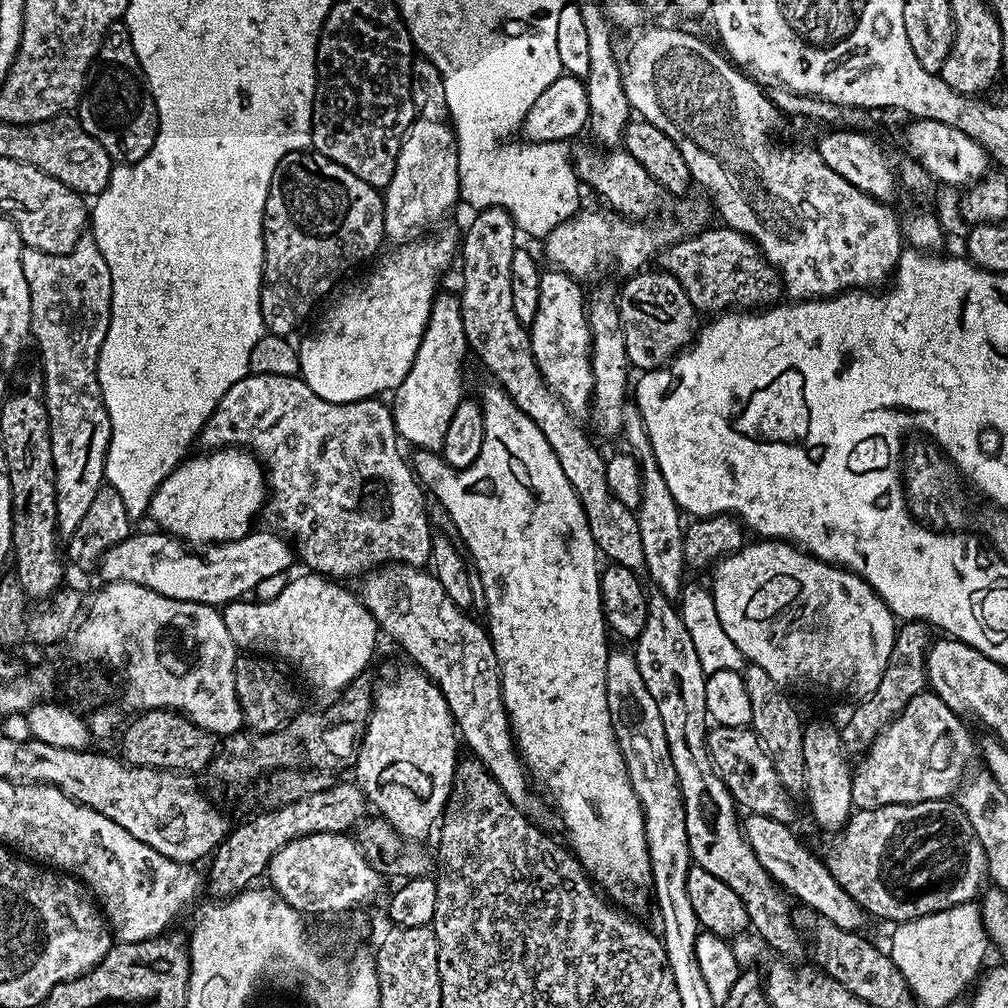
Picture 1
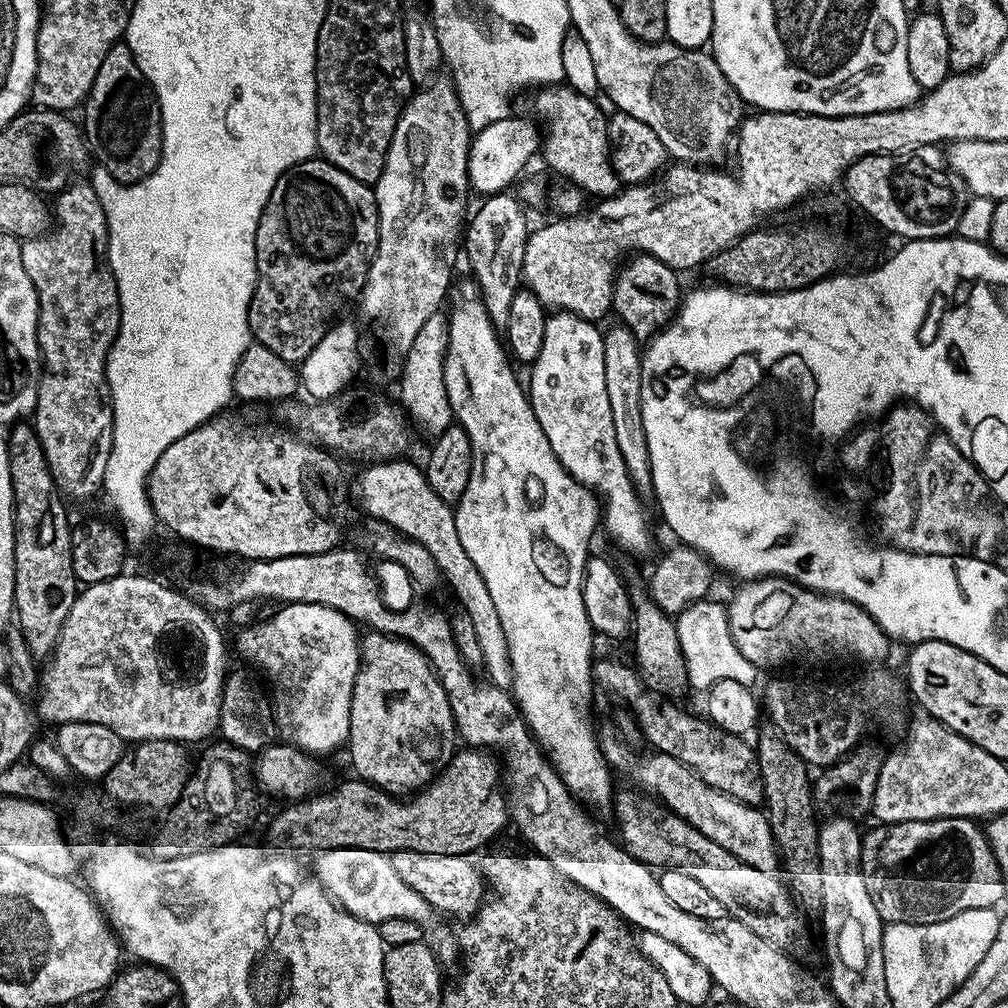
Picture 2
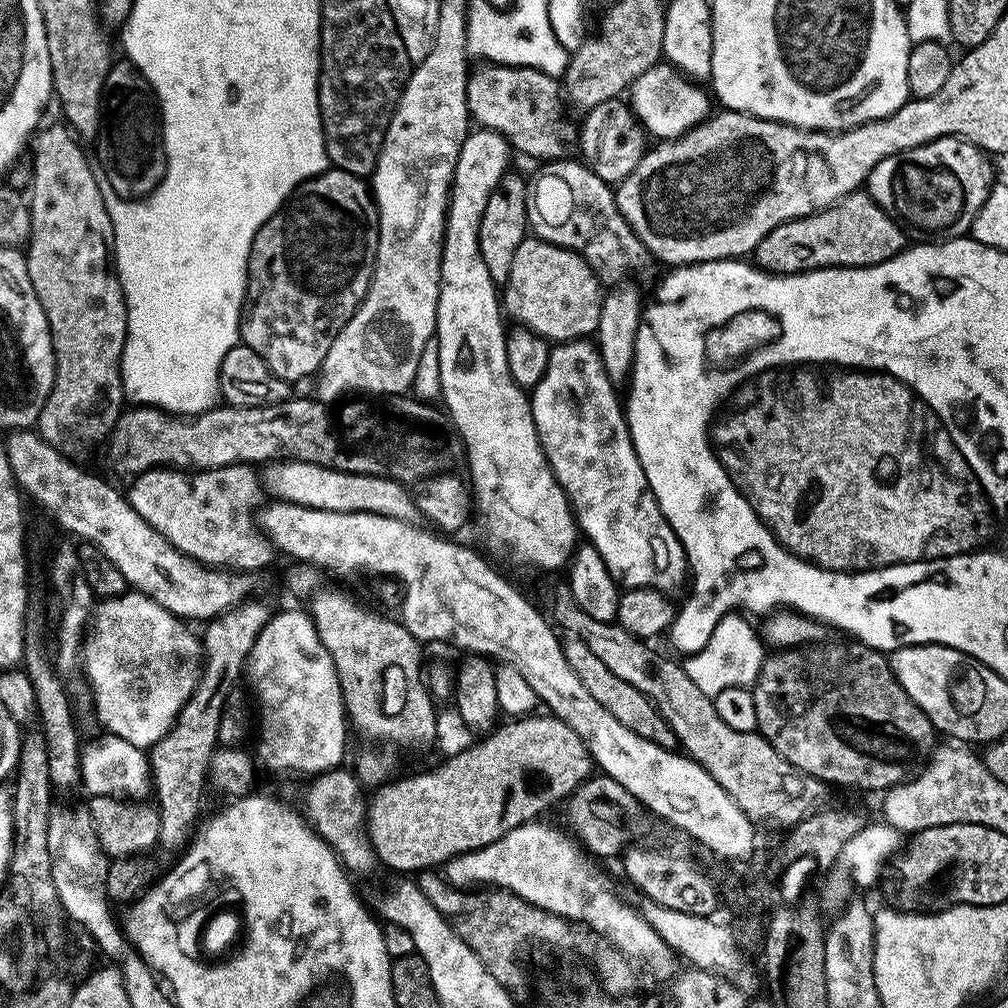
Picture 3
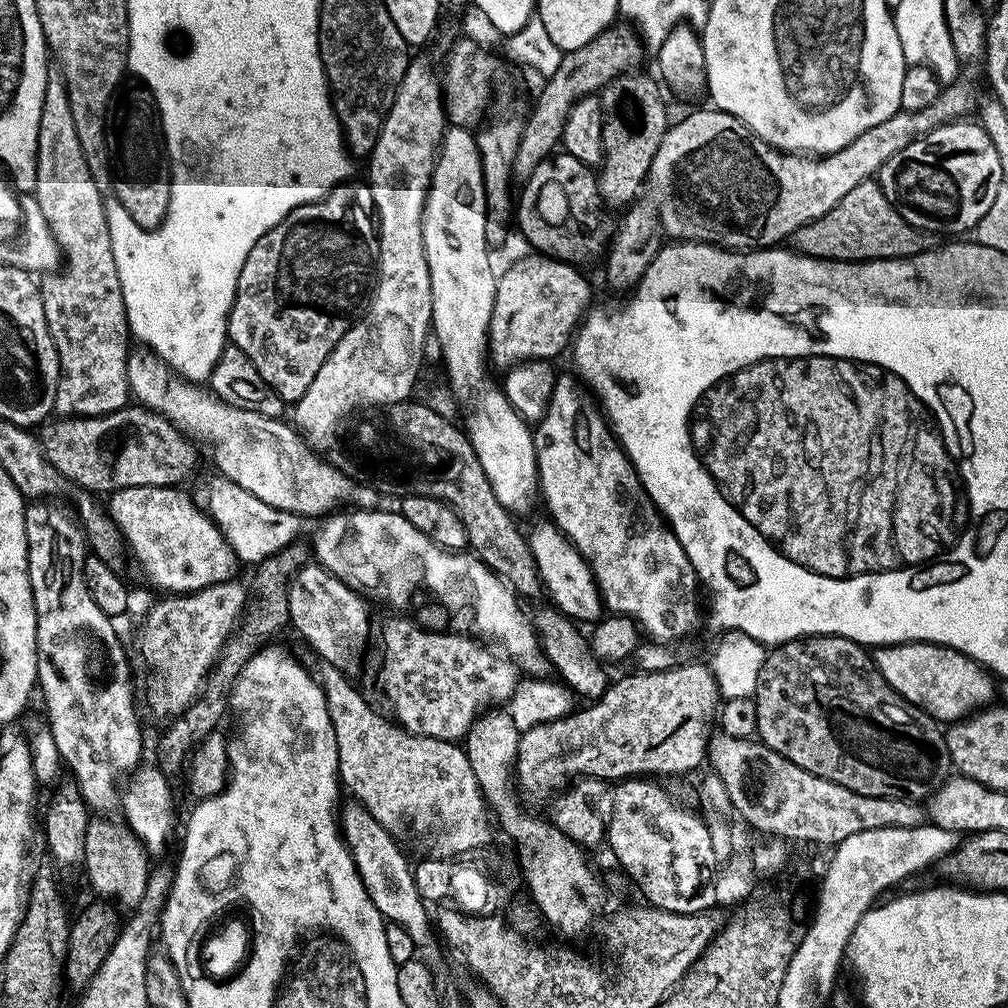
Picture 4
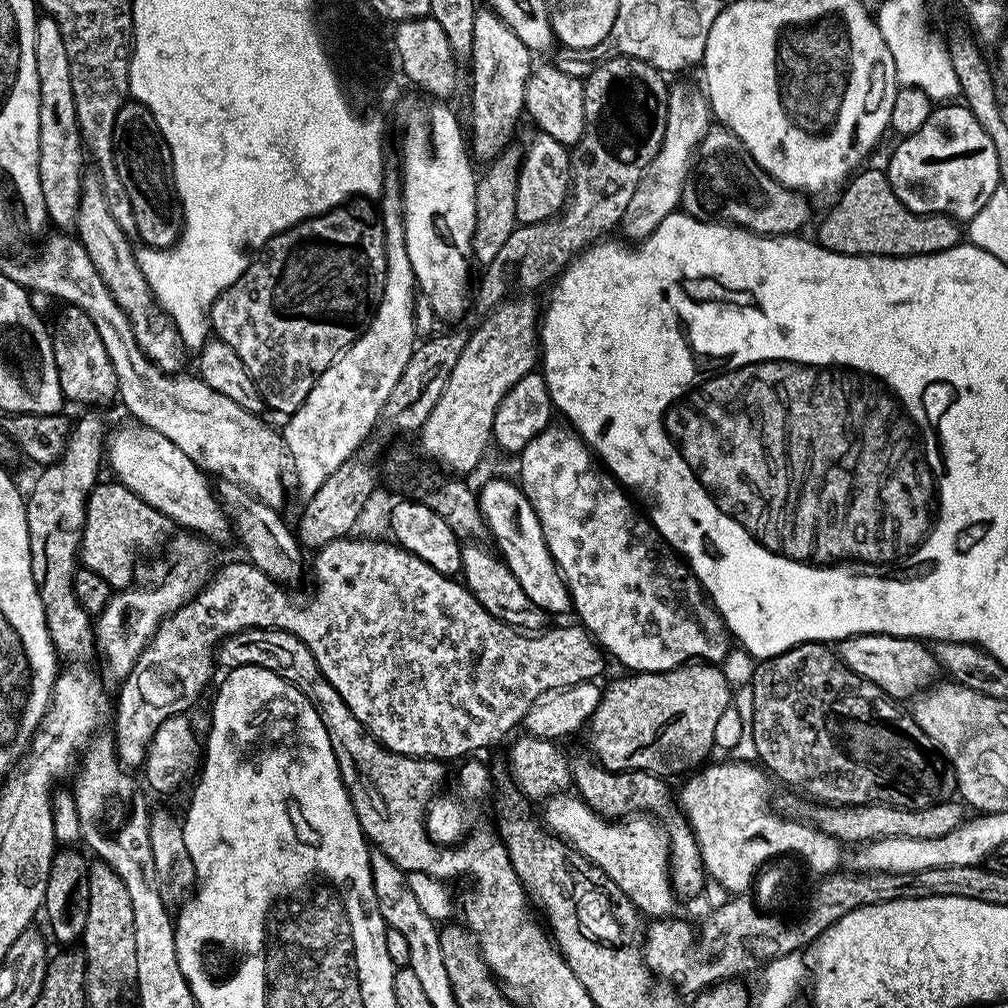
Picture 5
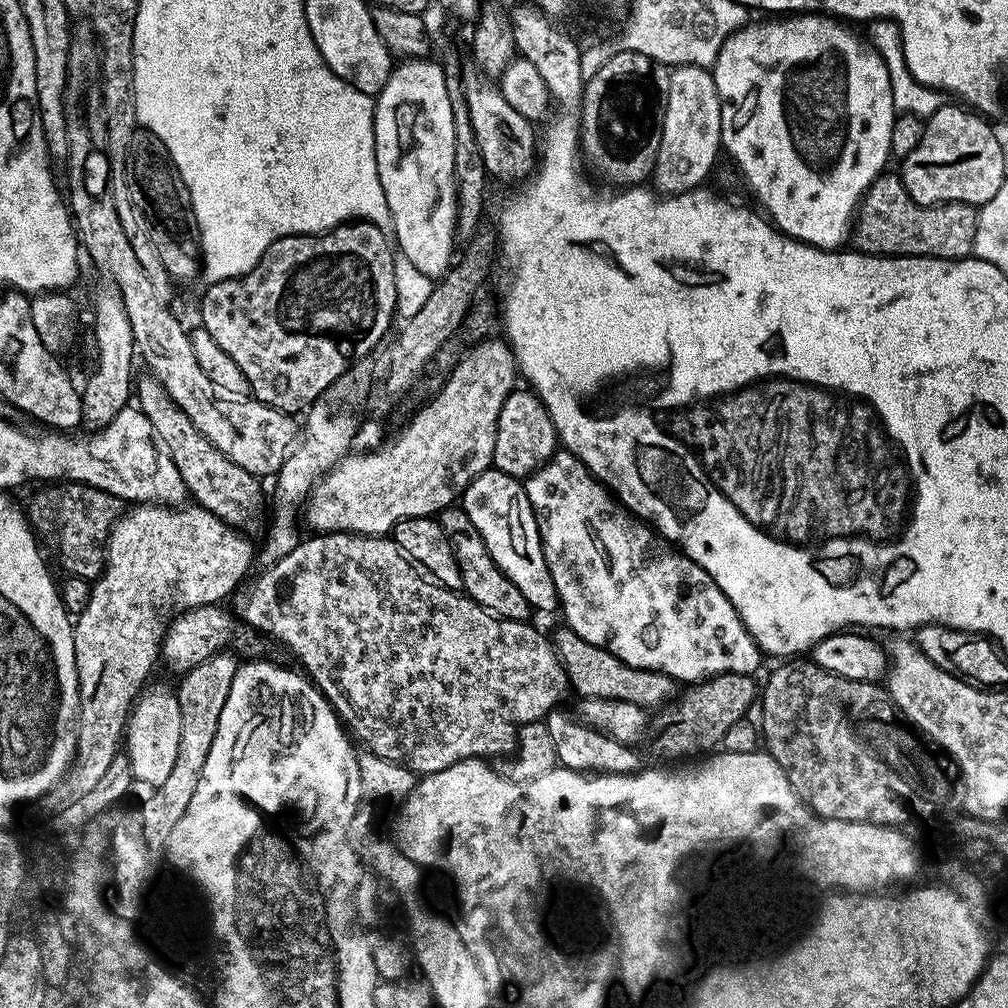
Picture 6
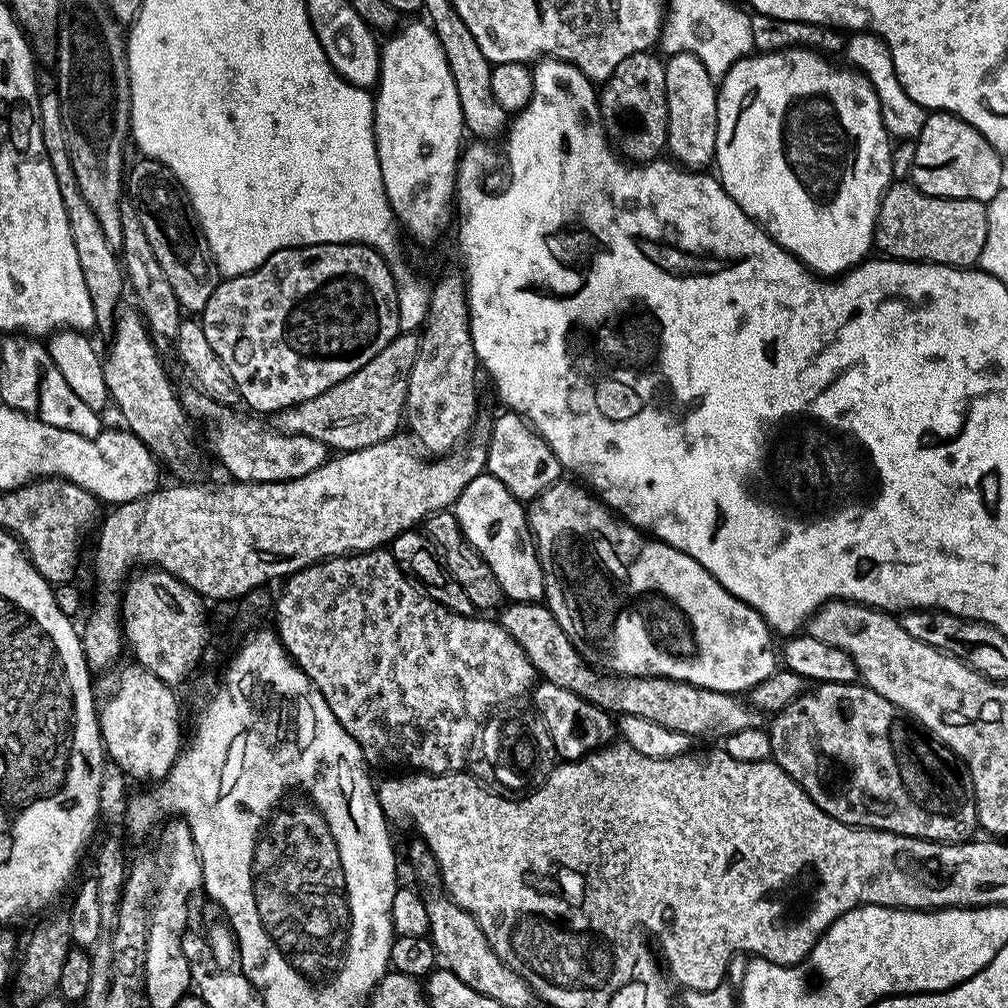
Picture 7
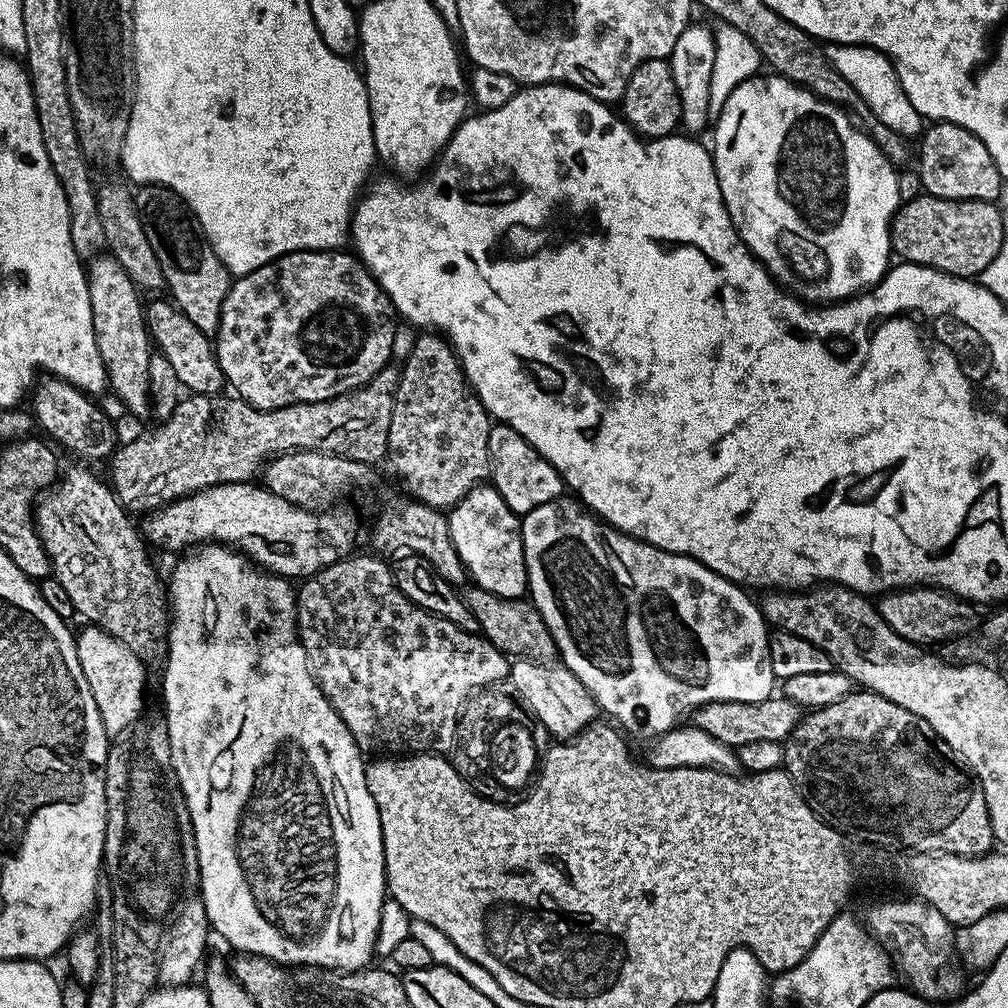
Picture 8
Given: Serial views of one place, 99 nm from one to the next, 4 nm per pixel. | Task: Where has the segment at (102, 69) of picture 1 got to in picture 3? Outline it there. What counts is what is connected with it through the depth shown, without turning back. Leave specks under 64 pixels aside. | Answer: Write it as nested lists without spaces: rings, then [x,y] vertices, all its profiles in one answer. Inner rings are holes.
[[[117,59],[115,63],[113,63],[111,70],[108,71],[108,77],[104,83],[104,102],[100,109],[100,132],[96,135],[94,147],[96,147],[97,156],[95,156],[95,159],[98,161],[98,164],[98,159],[100,159],[100,164],[104,167],[104,172],[102,172],[103,179],[110,182],[110,186],[123,200],[142,200],[145,196],[152,195],[152,191],[158,187],[161,178],[164,176],[164,166],[166,163],[164,158],[164,125],[160,119],[160,105],[156,99],[156,91],[148,85],[148,80],[145,76],[143,76],[137,68],[132,67],[127,59]]]

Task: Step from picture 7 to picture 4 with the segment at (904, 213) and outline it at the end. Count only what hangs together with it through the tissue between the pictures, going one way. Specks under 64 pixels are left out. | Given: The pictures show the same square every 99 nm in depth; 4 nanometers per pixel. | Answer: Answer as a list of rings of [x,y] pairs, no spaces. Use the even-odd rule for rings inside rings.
[[[875,179],[858,182],[842,202],[838,202],[825,216],[797,230],[794,244],[805,256],[819,260],[903,260],[927,252],[933,247],[931,235],[915,228],[886,198]]]

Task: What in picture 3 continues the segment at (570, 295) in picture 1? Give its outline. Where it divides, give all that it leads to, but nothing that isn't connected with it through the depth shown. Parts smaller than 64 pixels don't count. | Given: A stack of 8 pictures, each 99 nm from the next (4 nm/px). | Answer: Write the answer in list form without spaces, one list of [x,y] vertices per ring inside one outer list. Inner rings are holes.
[[[587,339],[565,340],[557,343],[555,347],[552,348],[550,362],[546,366],[546,374],[542,374],[542,382],[538,382],[538,386],[531,389],[530,392],[534,426],[536,427],[536,433],[540,439],[542,450],[548,459],[548,464],[552,467],[554,478],[558,478],[562,490],[568,495],[569,502],[572,503],[572,512],[576,516],[576,522],[583,539],[587,541],[587,543],[593,544],[598,550],[598,554],[602,554],[602,562],[606,562],[606,570],[610,570],[610,574],[616,579],[617,585],[624,590],[630,588],[655,588],[658,592],[672,594],[672,591],[683,582],[684,576],[686,580],[684,547],[680,545],[680,540],[674,534],[670,522],[662,514],[662,510],[650,490],[650,482],[646,482],[644,467],[642,466],[642,462],[638,462],[638,454],[632,445],[632,435],[628,432],[626,412],[622,407],[621,401],[620,404],[616,401],[616,392],[617,389],[610,382],[610,378],[602,366],[600,349],[596,347],[595,343],[589,342]]]

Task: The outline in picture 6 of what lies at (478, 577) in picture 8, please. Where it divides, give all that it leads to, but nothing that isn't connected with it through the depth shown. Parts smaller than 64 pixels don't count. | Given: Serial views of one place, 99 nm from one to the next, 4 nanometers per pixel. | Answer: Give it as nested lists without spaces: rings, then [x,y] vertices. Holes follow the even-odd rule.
[[[489,468],[478,478],[474,478],[462,497],[462,507],[470,514],[474,530],[482,534],[490,558],[502,569],[504,576],[522,590],[529,609],[540,612],[556,612],[558,601],[554,578],[546,566],[544,547],[540,545],[540,531],[536,525],[536,515],[528,501],[523,483],[517,477]]]

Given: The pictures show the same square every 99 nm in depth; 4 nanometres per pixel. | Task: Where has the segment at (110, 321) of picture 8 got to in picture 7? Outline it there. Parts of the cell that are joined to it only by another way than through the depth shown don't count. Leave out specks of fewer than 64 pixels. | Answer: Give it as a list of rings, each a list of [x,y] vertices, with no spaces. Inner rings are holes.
[[[132,306],[117,308],[110,335],[112,345],[108,348],[108,356],[106,352],[103,357],[104,376],[111,403],[114,408],[116,404],[124,419],[123,427],[139,437],[165,465],[168,463],[170,467],[176,468],[180,460],[194,459],[196,444],[188,433],[189,417],[178,392],[176,396],[172,389],[172,380],[160,361],[161,353],[148,332],[143,316]]]

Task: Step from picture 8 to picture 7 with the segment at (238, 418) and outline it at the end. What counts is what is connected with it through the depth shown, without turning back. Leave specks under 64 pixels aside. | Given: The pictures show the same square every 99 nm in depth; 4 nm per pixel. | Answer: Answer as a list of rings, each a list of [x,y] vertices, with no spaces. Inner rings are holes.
[[[406,332],[396,336],[388,343],[386,350],[378,350],[378,354],[374,354],[374,358],[370,358],[370,362],[366,362],[366,366],[362,366],[362,370],[350,374],[350,378],[330,386],[330,390],[326,390],[306,402],[295,404],[285,408],[283,412],[275,413],[275,427],[281,432],[318,438],[318,442],[322,442],[329,450],[335,450],[337,453],[357,452],[383,440],[393,439],[397,435],[396,427],[399,424],[401,427],[402,421],[405,419],[404,403],[408,393],[410,370],[414,370],[414,358],[418,358],[419,345],[420,338],[416,332]]]

